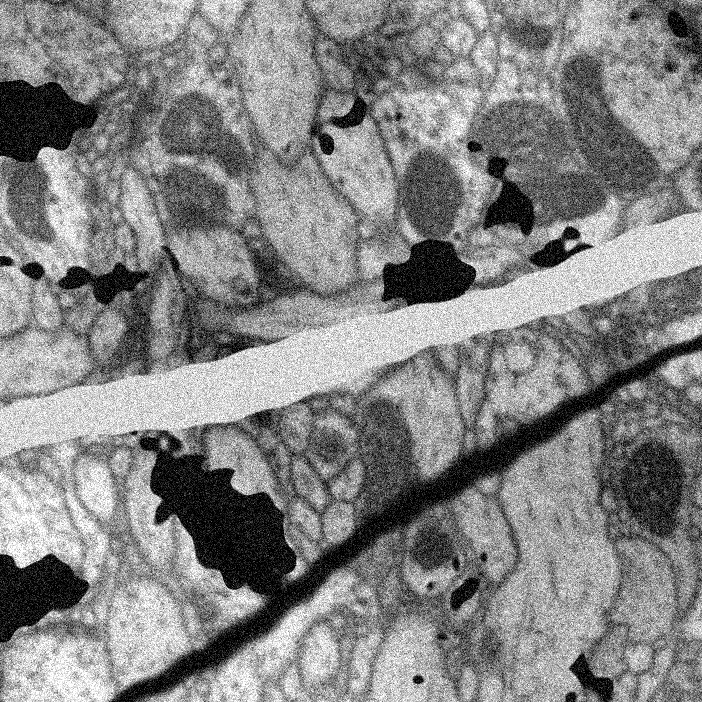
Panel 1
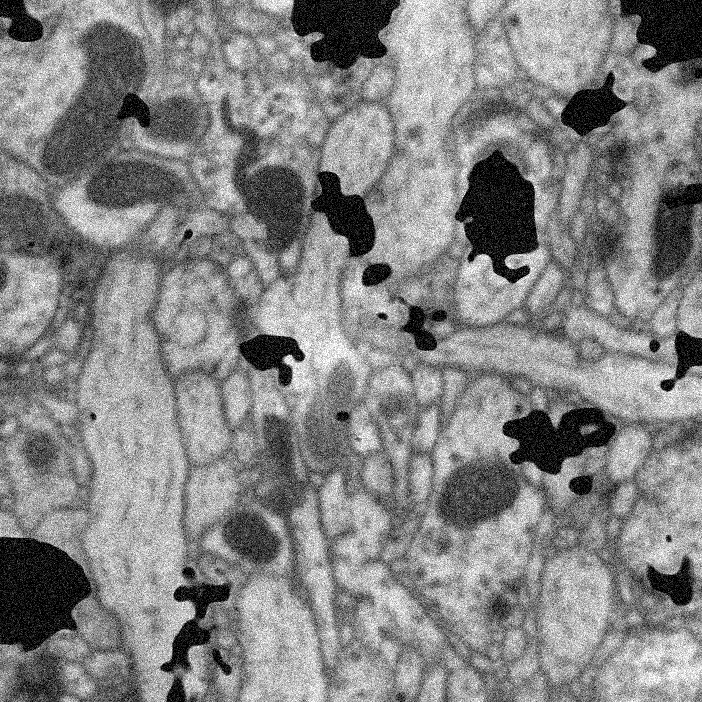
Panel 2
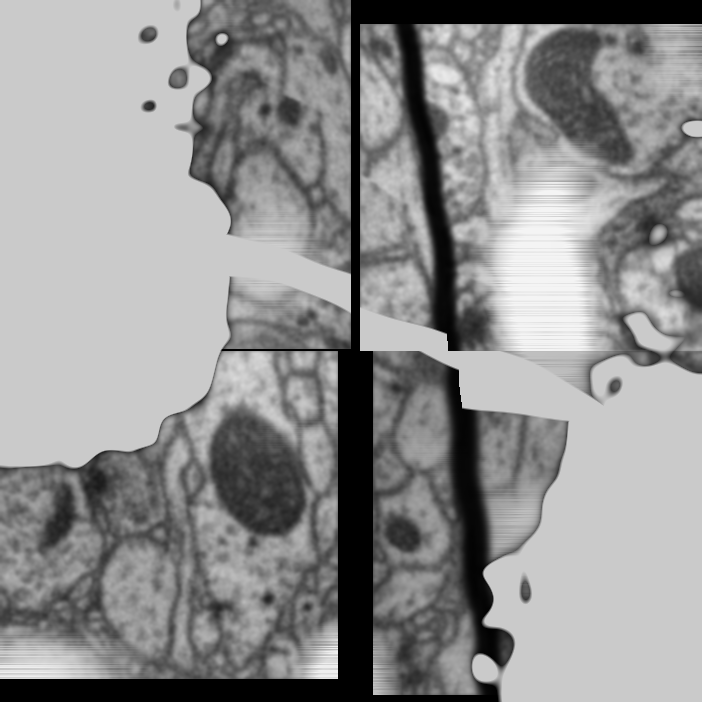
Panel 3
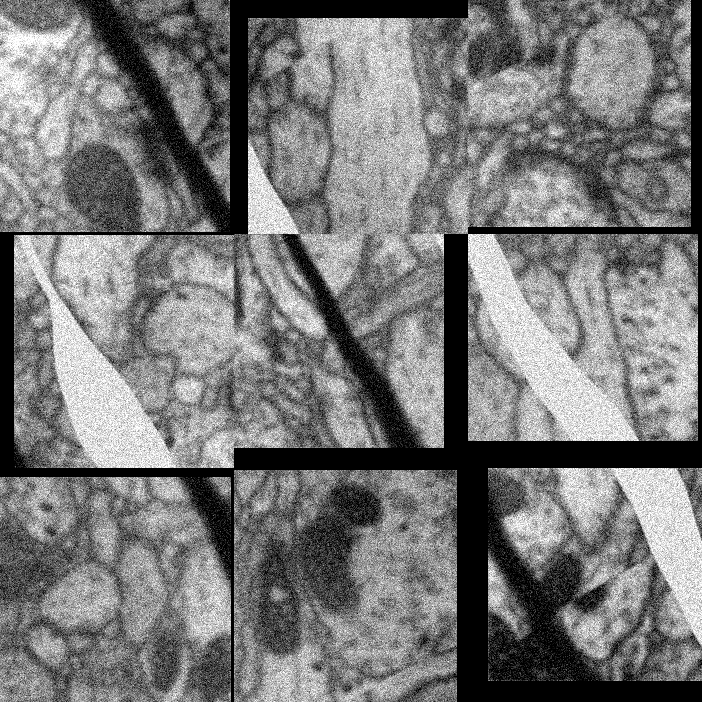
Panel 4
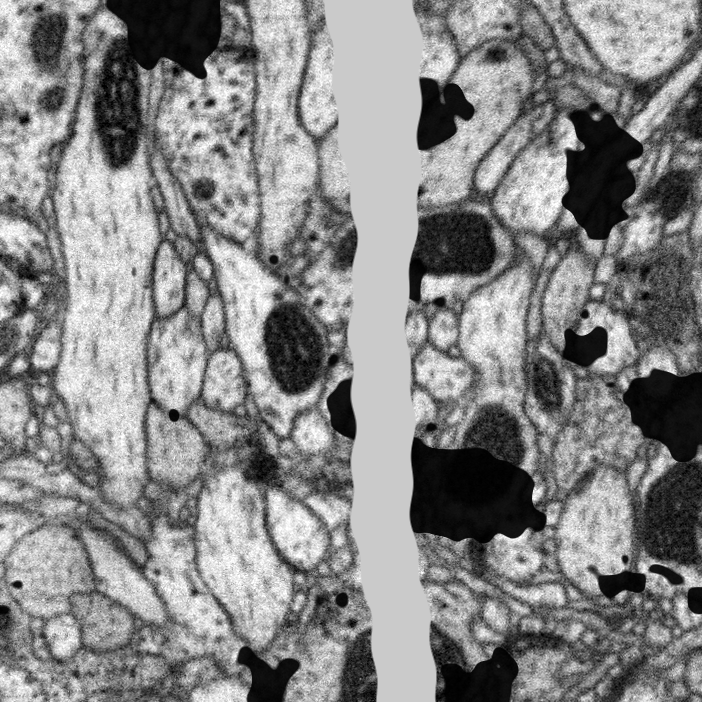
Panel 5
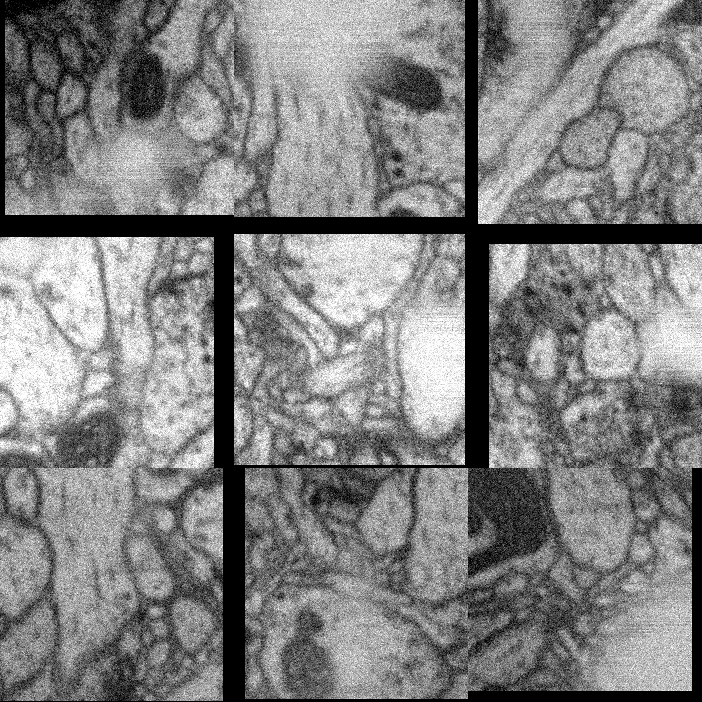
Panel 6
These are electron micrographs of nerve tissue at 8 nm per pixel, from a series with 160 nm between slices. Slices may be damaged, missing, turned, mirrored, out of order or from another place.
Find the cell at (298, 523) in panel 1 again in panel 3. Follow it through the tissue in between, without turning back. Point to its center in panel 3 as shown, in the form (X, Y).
(318, 450)

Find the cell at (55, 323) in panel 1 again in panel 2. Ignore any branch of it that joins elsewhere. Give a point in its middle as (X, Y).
(662, 325)

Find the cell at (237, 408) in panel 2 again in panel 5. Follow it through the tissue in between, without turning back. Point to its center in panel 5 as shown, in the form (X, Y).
(224, 386)

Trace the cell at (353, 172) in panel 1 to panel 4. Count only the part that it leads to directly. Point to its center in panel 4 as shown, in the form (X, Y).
(538, 299)

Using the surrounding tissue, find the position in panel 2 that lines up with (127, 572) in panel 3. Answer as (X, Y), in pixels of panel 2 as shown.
(585, 571)

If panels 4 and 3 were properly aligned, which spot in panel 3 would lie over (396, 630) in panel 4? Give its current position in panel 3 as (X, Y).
(640, 134)

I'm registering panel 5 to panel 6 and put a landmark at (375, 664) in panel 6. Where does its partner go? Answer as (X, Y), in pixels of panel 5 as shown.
(312, 670)

